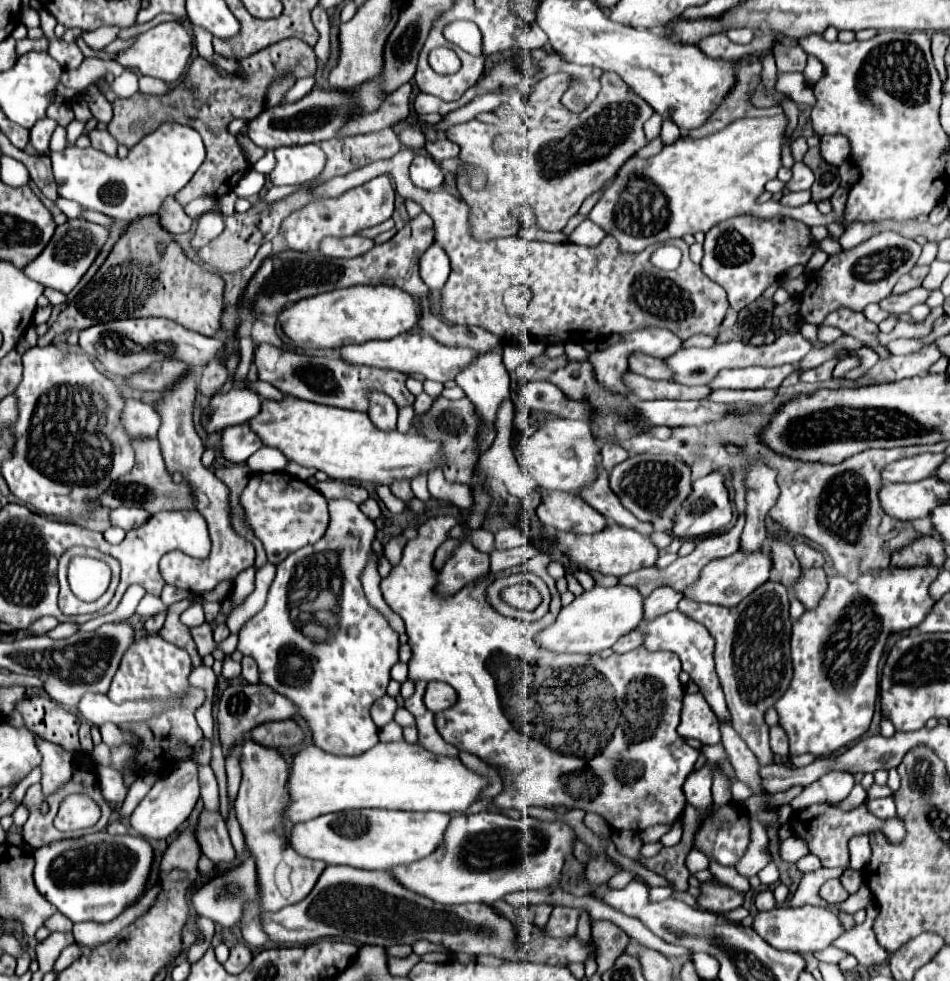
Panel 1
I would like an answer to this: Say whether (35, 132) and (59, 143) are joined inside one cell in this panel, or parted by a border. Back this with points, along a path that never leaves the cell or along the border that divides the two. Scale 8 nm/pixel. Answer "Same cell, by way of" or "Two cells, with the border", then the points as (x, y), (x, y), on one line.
Two cells, with the border (49, 153), (49, 142), (52, 138), (52, 135), (54, 134), (54, 131), (56, 130), (56, 127), (58, 126)

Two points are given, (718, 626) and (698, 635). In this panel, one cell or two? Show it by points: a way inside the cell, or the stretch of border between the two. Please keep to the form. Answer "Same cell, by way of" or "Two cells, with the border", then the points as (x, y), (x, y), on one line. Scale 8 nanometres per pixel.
Two cells, with the border (678, 608), (688, 617), (704, 625), (708, 629), (709, 634), (715, 639), (715, 651), (713, 654), (715, 670), (718, 674), (728, 709)

